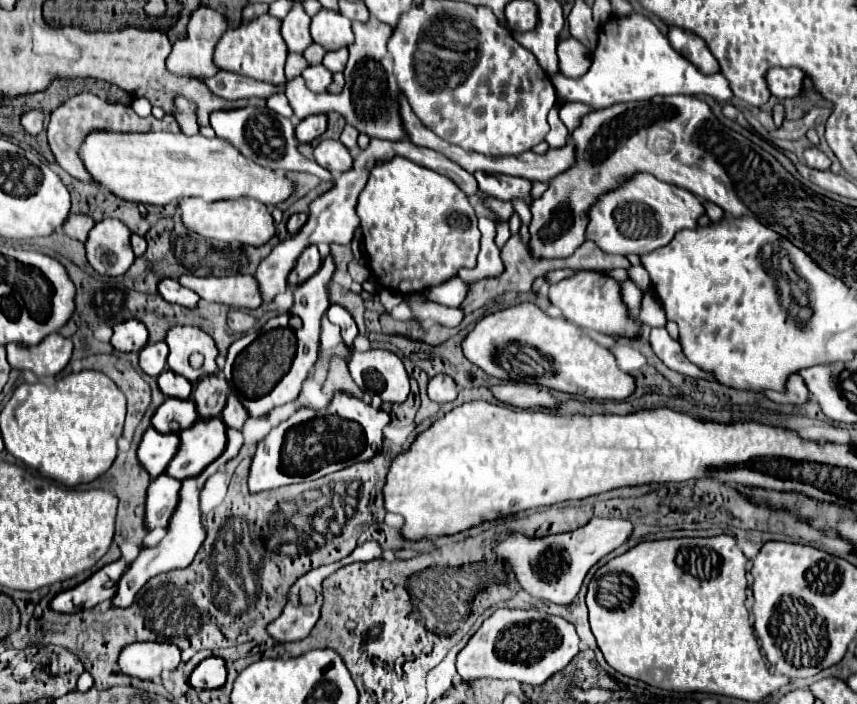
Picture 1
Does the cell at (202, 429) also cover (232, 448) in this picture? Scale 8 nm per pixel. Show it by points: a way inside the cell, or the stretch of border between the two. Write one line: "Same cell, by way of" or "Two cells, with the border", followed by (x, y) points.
Two cells, with the border (182, 483), (183, 480), (196, 478), (211, 462), (214, 462), (223, 453), (226, 446), (226, 427)

